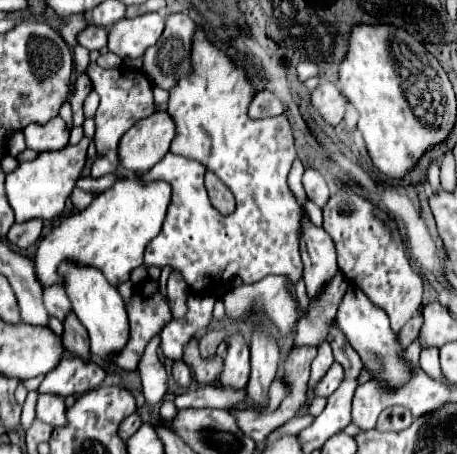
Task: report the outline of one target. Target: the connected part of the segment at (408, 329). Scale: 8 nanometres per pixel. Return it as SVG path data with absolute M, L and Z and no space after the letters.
M415 314L415 316L399 330L399 344L401 344L401 348L407 348L411 342L417 340L419 330L421 330L421 324L423 324L423 316L421 316L421 314Z

